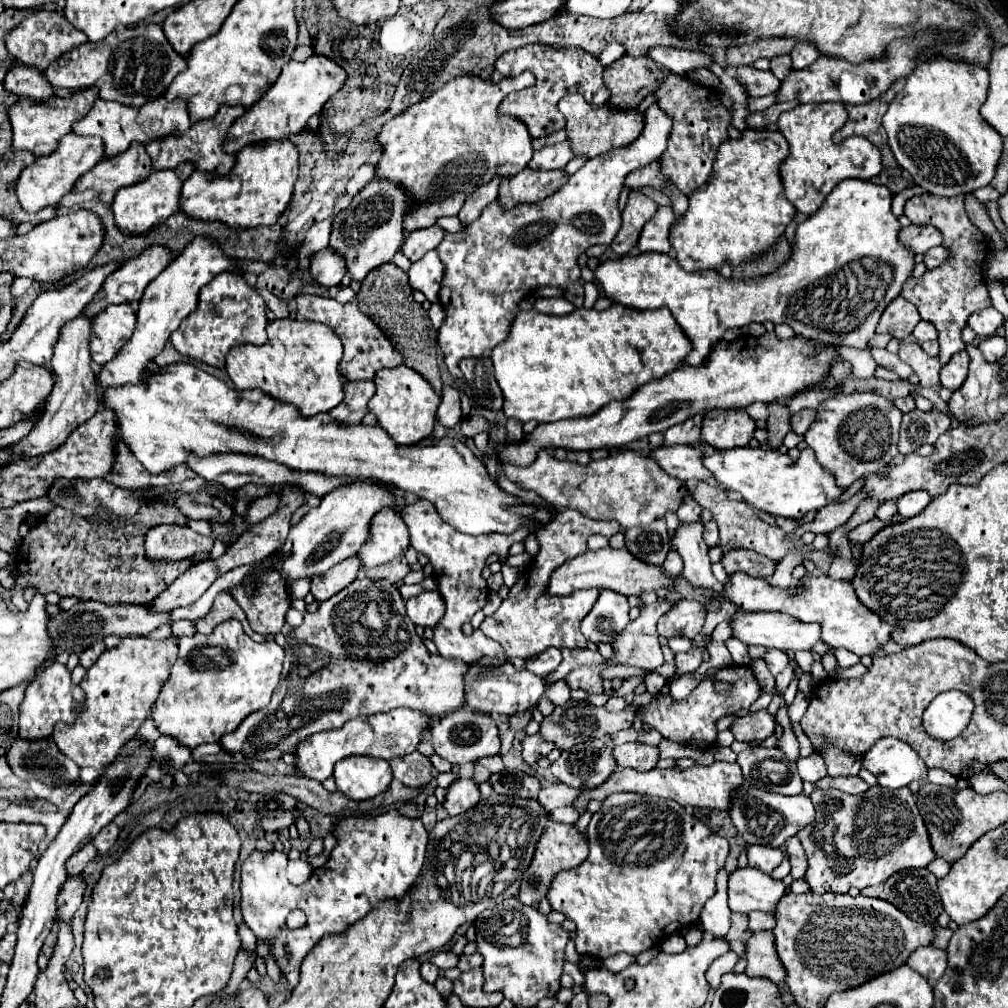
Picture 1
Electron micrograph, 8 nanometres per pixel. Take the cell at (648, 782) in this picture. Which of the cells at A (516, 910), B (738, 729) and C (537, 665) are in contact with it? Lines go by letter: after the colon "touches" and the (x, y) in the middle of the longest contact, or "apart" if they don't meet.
A: apart
B: apart
C: apart

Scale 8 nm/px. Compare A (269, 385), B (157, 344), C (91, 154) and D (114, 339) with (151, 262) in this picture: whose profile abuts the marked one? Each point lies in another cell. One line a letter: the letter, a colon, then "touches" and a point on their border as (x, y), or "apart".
A: apart
B: touches (156, 277)
C: apart
D: touches (111, 304)

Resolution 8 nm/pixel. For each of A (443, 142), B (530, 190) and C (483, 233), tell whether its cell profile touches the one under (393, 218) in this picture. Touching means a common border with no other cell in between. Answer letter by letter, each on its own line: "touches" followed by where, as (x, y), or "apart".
A: touches (394, 181)
B: apart
C: apart

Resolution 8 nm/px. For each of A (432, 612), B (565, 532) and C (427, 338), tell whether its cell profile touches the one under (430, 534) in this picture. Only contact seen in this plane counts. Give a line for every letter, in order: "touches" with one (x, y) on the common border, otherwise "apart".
A: touches (444, 606)
B: touches (495, 641)
C: apart

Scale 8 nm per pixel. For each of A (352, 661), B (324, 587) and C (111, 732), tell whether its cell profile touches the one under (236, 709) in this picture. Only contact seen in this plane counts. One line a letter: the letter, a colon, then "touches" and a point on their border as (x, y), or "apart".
A: touches (248, 715)
B: apart
C: touches (169, 672)

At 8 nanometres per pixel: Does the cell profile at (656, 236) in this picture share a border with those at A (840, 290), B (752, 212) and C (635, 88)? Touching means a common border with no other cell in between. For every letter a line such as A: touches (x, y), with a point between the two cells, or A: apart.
A: touches (654, 252)
B: touches (669, 235)
C: apart

